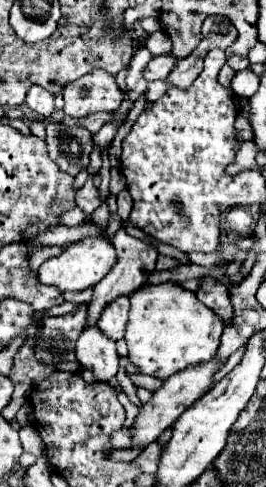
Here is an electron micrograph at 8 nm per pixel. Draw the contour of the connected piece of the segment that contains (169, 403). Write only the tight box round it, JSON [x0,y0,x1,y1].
[128,357,220,449]

